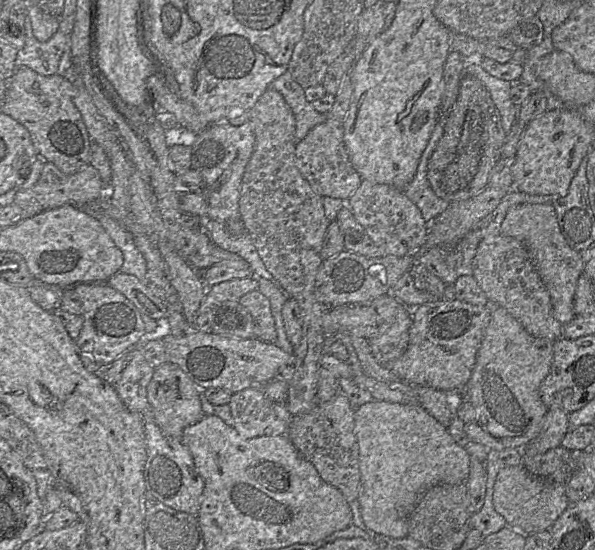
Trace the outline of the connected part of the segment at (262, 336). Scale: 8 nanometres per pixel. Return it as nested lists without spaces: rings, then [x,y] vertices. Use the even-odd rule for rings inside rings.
[[[255,289],[242,296],[238,302],[252,316],[255,338],[268,343],[276,343],[277,332],[269,299]]]

